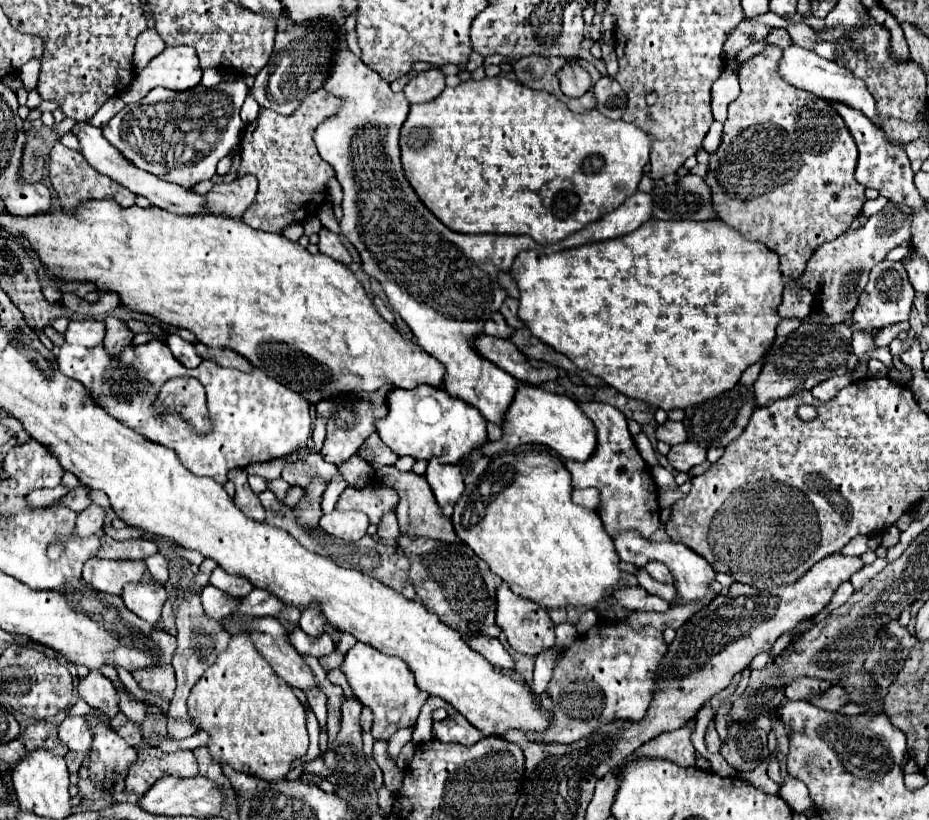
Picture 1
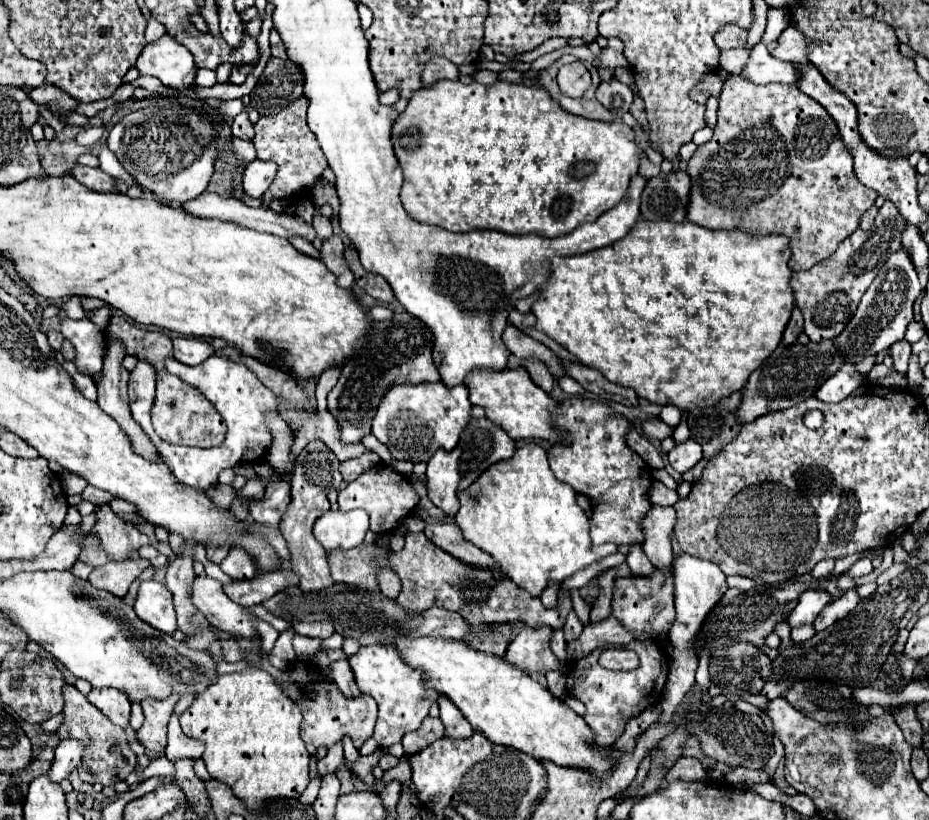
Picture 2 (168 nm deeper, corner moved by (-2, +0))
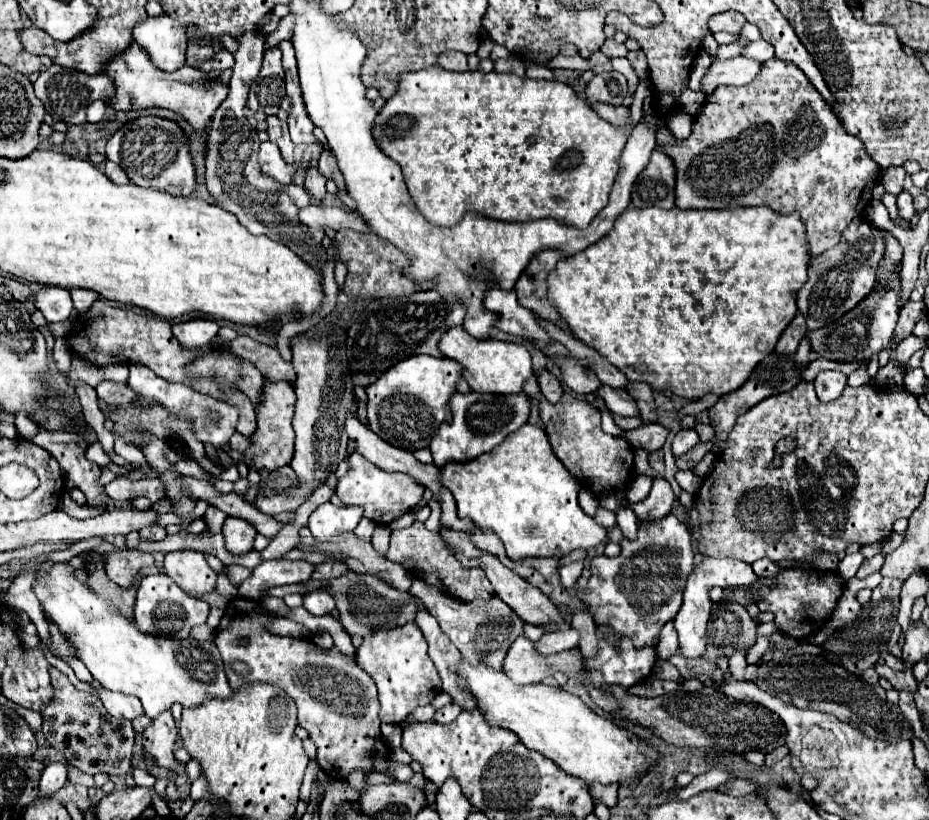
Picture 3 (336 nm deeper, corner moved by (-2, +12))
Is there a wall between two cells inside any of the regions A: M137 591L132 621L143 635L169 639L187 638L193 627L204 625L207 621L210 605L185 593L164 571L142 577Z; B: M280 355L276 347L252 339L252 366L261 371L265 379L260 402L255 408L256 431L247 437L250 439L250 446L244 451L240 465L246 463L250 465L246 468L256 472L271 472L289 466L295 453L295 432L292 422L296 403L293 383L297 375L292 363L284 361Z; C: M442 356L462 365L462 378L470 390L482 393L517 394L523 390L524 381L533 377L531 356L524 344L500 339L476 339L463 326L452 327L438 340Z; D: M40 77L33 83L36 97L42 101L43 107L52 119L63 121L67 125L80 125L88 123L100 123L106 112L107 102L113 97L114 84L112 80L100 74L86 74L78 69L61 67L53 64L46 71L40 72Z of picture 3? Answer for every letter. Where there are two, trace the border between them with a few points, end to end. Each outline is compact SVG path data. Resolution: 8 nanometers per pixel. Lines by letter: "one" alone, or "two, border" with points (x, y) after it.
A: one
B: two, border (265, 378), (288, 380), (292, 383)
C: one
D: two, border (106, 102), (100, 98), (94, 100), (85, 109), (87, 121)

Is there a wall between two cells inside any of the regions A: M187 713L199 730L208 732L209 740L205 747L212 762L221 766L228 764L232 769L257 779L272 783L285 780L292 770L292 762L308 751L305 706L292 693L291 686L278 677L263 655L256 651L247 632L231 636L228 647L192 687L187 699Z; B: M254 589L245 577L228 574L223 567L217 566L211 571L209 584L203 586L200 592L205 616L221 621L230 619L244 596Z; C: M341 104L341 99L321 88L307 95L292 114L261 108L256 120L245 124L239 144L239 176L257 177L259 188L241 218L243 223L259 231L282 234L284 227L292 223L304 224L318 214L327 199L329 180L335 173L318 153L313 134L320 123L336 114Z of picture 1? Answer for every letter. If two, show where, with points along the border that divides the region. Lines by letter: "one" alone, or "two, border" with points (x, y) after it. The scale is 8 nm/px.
A: one
B: two, border (209, 584), (225, 593), (240, 600)
C: one

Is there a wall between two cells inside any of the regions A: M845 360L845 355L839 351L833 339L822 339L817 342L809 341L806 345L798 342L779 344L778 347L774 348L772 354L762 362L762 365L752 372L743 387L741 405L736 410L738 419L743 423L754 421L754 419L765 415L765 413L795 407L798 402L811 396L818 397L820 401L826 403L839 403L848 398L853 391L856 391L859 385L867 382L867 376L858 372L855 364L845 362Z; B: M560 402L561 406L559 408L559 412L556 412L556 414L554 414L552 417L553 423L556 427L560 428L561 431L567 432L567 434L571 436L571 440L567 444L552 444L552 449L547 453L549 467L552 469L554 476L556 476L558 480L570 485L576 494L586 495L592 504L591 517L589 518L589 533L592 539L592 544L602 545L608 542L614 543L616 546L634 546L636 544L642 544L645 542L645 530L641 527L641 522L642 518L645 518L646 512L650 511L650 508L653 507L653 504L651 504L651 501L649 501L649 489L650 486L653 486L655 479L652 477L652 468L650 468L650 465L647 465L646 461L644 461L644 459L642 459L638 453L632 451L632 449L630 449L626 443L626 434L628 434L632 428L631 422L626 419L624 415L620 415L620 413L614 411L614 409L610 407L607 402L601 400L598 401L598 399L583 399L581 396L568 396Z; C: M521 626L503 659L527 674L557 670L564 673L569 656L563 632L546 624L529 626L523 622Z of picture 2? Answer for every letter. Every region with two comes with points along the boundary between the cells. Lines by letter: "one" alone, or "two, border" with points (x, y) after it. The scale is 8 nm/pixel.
A: two, border (844, 361), (843, 365), (817, 389), (815, 395)
B: one
C: two, border (555, 629), (549, 641), (550, 650), (560, 661), (565, 663)

